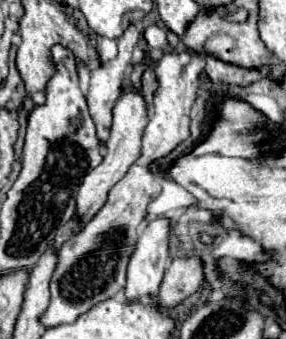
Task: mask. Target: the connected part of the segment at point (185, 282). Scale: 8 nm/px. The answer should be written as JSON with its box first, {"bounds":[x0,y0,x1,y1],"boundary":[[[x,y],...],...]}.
{"bounds":[157,256,203,308],"boundary":[[[199,256],[173,258],[167,266],[157,300],[161,306],[173,308],[181,304],[187,296],[191,296],[201,284],[203,284],[203,262]]]}

